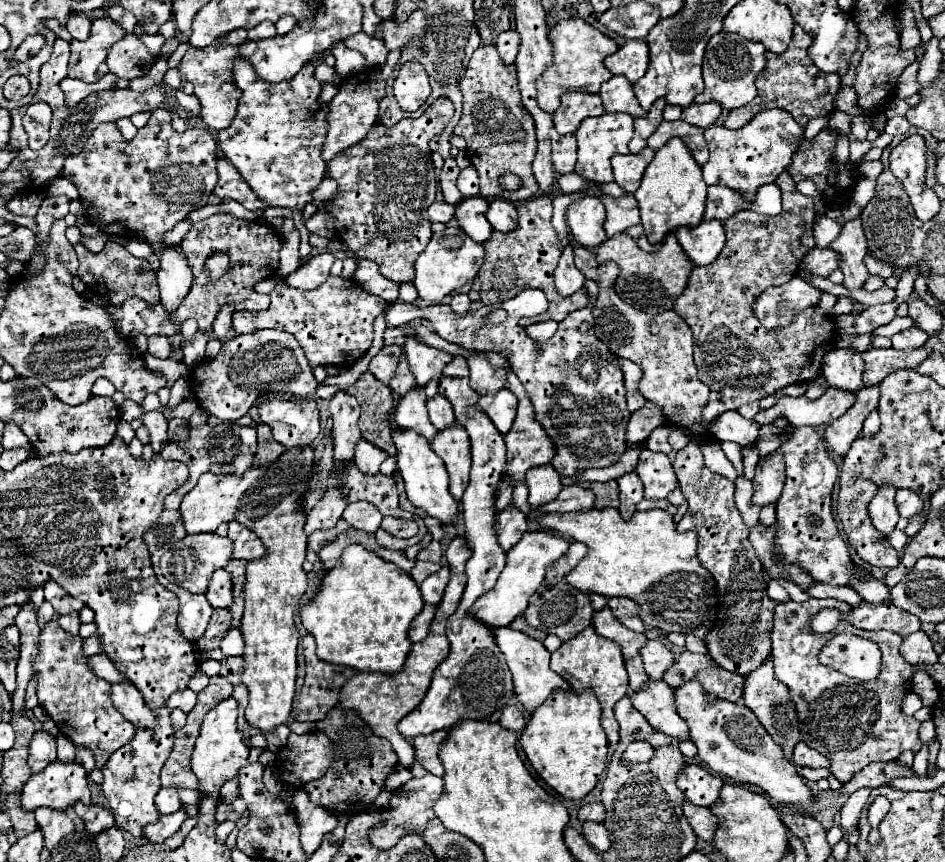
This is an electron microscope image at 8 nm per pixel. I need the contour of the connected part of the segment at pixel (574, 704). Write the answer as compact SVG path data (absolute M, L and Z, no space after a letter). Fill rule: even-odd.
M591 690L577 694L553 692L531 716L527 728L521 734L521 748L535 772L551 786L559 796L567 800L585 798L599 782L609 754L609 742L601 728L601 706Z

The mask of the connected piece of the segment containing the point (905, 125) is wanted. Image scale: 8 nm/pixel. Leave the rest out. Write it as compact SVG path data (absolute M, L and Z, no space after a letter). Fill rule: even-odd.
M895 116L887 122L885 126L885 132L891 134L891 136L897 136L897 134L905 134L909 130L909 122L903 118L903 116Z

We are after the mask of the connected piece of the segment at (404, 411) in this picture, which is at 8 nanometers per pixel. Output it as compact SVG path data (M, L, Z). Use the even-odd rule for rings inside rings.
M413 386L395 406L395 422L401 430L417 430L427 440L437 434L437 428L429 422L427 408L425 408L425 392L421 386Z

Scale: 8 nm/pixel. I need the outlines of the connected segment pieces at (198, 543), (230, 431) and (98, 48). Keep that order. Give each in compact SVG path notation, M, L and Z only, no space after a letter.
M189 534L161 556L161 572L169 582L185 588L187 592L205 594L211 574L217 568L225 568L231 552L233 542L229 542L229 538L221 538L219 534Z
M203 424L199 428L189 428L189 440L185 442L185 446L167 444L161 450L163 458L171 458L173 454L177 454L177 460L181 460L181 462L185 462L189 466L189 478L177 490L175 496L187 494L197 484L197 478L203 472L241 476L245 470L251 468L251 462L253 462L253 456L255 456L255 444L257 444L257 436L255 436L255 428L251 428L251 426L237 426L237 424L209 426L209 424Z
M111 18L93 20L91 34L87 40L71 40L71 60L69 60L69 78L83 82L97 82L97 68L105 62L111 46L119 42L127 32L115 24Z

